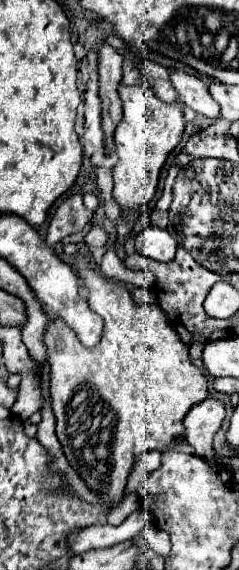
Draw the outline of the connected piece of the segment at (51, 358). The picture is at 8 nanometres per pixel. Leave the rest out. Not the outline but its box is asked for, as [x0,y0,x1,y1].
[44,254,208,506]

